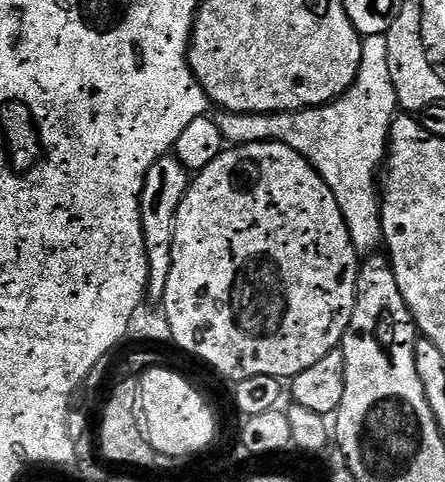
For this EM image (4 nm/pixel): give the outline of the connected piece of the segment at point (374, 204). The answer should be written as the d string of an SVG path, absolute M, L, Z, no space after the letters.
M370 35L363 40L364 48L362 49L362 65L358 69L358 77L354 81L354 85L345 94L340 95L337 99L333 99L330 103L324 103L320 107L313 107L307 111L276 111L272 115L238 115L235 113L224 113L219 116L218 122L225 140L229 144L239 145L241 143L281 143L282 145L290 145L290 149L294 149L300 156L308 160L311 167L316 170L322 177L322 181L326 181L326 185L330 185L330 193L334 193L334 201L338 201L338 209L342 209L342 221L346 221L346 229L350 233L350 241L356 246L357 252L372 253L383 244L384 234L382 233L382 221L380 220L380 204L382 202L381 192L378 190L378 175L376 179L376 170L381 170L382 164L385 162L388 153L388 134L392 128L392 122L398 114L398 104L396 102L396 90L394 89L394 81L390 77L390 57L388 56L388 37L387 35Z

